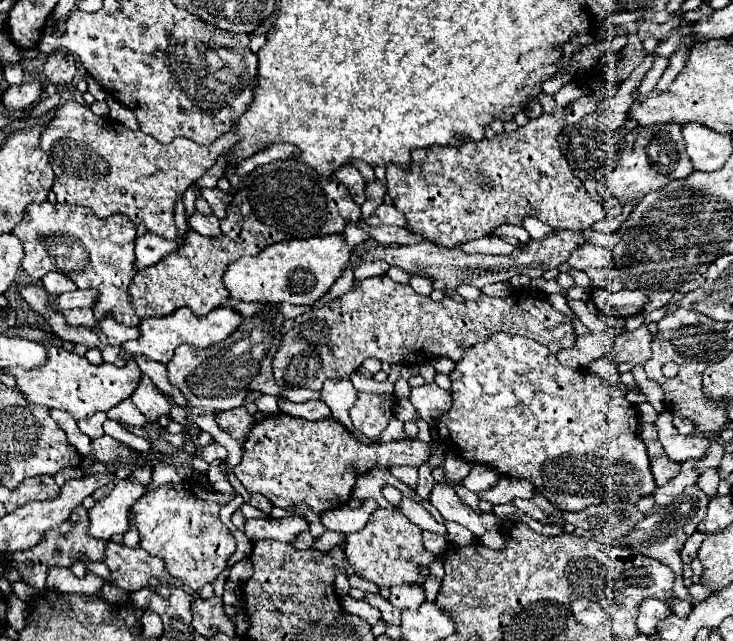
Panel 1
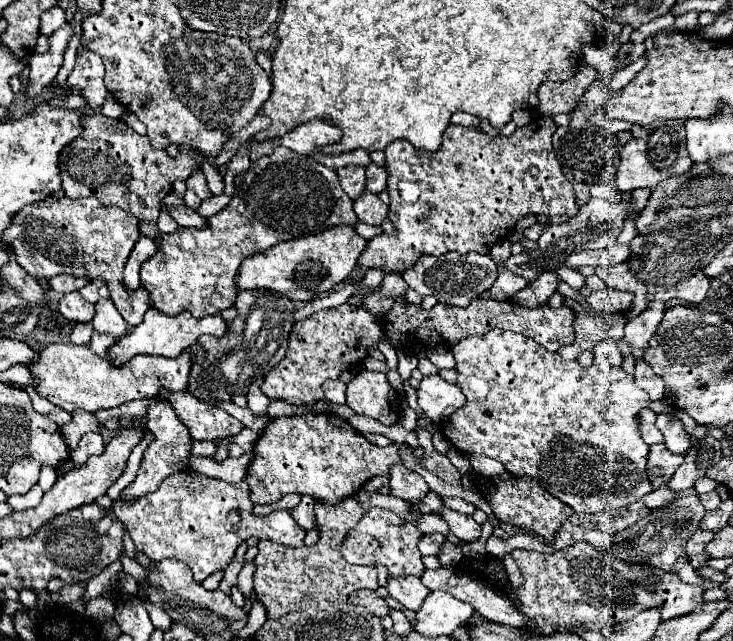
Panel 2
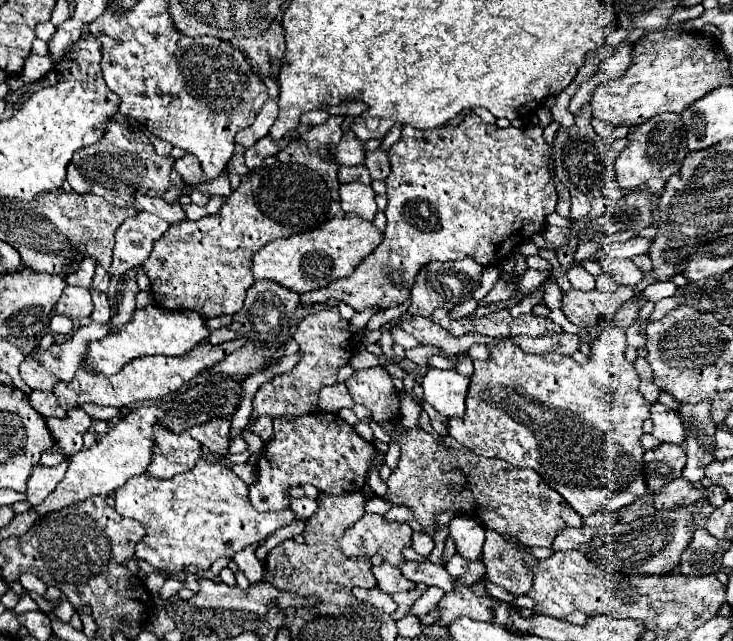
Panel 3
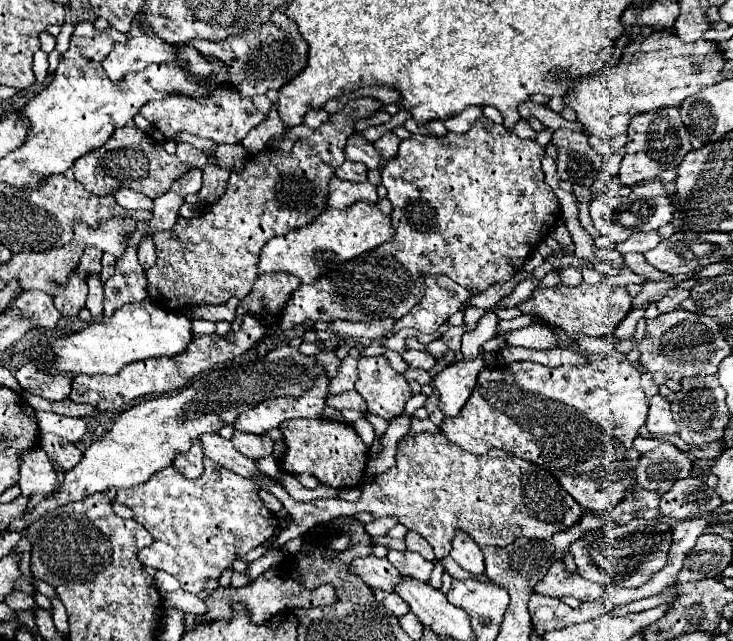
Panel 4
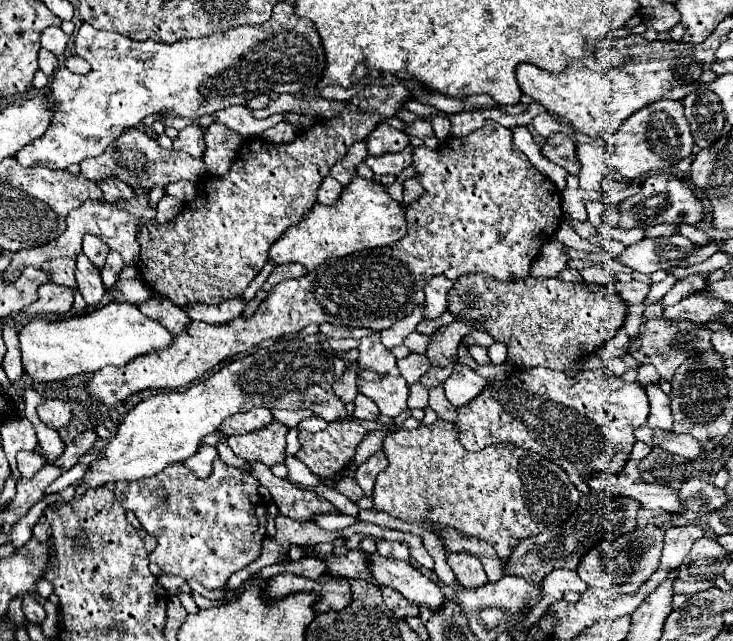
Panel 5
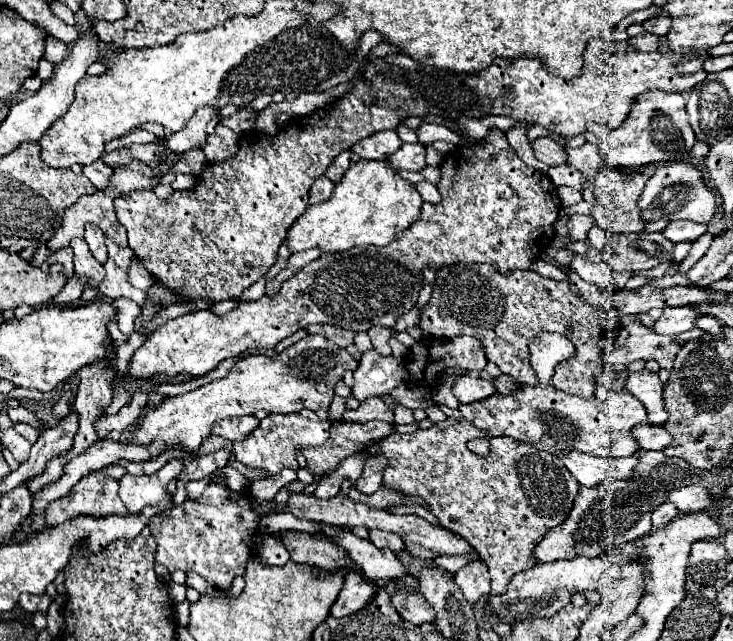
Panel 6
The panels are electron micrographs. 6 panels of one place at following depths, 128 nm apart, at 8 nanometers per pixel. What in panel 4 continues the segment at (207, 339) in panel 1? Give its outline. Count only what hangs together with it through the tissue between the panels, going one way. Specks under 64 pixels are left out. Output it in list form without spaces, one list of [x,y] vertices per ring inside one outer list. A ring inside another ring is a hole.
[[[150,298],[140,304],[126,304],[118,308],[108,324],[94,322],[84,330],[70,334],[62,340],[44,340],[48,350],[54,352],[54,364],[60,372],[70,374],[116,374],[122,366],[146,360],[152,356],[182,354],[192,340],[192,320],[182,312],[172,312],[156,306]]]

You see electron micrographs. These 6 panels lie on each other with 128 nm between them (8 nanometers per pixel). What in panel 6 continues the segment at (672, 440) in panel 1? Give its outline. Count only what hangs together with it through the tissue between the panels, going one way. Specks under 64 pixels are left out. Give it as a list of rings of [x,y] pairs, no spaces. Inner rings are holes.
[[[648,370],[632,372],[632,374],[628,374],[626,390],[632,392],[638,400],[642,400],[642,404],[646,406],[650,424],[662,426],[668,420],[668,412],[664,408],[664,398],[662,398],[664,386],[662,386],[658,374],[648,372]]]

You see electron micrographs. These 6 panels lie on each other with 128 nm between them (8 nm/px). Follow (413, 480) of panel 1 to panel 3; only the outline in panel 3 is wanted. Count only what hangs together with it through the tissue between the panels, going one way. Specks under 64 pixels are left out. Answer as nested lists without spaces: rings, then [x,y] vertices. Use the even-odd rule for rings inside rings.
[[[390,442],[390,448],[388,448],[388,452],[386,452],[384,462],[386,462],[392,470],[396,470],[396,466],[398,466],[398,458],[400,458],[400,446],[398,446],[396,442]],[[380,496],[372,498],[372,506],[366,506],[366,512],[376,512],[376,514],[386,514],[394,504],[390,500],[384,500]]]

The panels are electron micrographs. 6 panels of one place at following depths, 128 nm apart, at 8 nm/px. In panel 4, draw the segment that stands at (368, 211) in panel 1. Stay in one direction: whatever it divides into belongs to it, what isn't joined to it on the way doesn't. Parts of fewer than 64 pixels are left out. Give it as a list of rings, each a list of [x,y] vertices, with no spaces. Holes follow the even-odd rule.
[[[388,132],[388,134],[384,134],[380,140],[374,142],[374,148],[376,148],[376,152],[378,152],[384,160],[390,160],[392,156],[396,156],[398,144],[400,144],[400,140],[398,140],[394,134]]]

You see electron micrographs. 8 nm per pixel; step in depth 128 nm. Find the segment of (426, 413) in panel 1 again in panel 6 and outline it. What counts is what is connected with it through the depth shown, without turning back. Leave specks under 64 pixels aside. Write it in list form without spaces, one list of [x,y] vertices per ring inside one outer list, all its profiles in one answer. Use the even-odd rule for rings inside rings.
[[[462,374],[456,376],[456,382],[452,386],[452,394],[460,400],[460,404],[470,404],[476,400],[484,400],[488,396],[492,396],[496,390],[492,386],[490,380],[484,378],[476,378],[470,374]]]

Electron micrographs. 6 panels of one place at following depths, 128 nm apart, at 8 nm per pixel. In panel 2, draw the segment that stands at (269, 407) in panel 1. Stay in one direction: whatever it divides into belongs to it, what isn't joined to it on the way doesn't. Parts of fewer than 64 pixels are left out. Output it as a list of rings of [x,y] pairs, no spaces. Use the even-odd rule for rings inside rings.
[[[258,378],[256,382],[252,382],[252,386],[250,386],[248,394],[246,394],[246,398],[248,398],[248,408],[250,408],[256,416],[262,416],[262,414],[268,410],[270,402],[272,402],[272,398],[270,398],[270,400],[264,398],[264,394],[262,394],[262,390],[260,390],[260,384],[262,384],[262,378]]]

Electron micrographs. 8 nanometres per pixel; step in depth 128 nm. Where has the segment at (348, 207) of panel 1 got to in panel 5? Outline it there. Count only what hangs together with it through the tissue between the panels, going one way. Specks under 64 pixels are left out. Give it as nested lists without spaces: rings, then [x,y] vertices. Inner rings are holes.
[[[378,76],[372,86],[352,96],[352,100],[346,102],[346,108],[336,118],[330,118],[326,122],[320,120],[312,128],[300,130],[298,136],[288,144],[272,144],[266,138],[248,138],[242,144],[228,174],[200,178],[196,188],[202,194],[198,194],[194,202],[186,204],[180,216],[162,226],[152,224],[152,220],[144,222],[138,236],[138,276],[150,290],[160,294],[162,298],[168,298],[176,306],[198,302],[220,304],[222,300],[242,296],[254,276],[268,262],[268,248],[272,246],[272,242],[276,242],[290,226],[302,222],[304,216],[314,208],[314,204],[318,202],[316,192],[322,180],[328,176],[330,168],[344,158],[350,144],[366,138],[382,120],[394,116],[396,110],[402,108],[402,102],[410,98],[410,90],[422,88],[418,84],[404,84],[394,76]]]

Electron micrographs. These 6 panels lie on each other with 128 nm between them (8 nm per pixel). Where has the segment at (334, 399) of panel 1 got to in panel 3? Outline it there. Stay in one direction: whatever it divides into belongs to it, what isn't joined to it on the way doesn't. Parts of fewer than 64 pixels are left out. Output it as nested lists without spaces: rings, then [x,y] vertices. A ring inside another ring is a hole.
[[[336,382],[336,384],[324,386],[324,388],[320,390],[318,406],[320,406],[320,410],[338,412],[340,408],[352,408],[352,406],[354,406],[354,400],[352,400],[352,396],[348,394],[346,386]]]

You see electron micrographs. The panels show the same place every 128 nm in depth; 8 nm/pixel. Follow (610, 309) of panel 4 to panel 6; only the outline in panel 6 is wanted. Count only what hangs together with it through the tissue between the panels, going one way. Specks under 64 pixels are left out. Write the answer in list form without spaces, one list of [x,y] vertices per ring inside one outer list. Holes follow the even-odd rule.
[[[454,264],[440,268],[436,276],[432,300],[422,310],[420,328],[426,334],[434,338],[478,338],[484,344],[488,360],[504,374],[528,386],[536,384],[530,364],[530,342],[540,332],[562,334],[574,344],[576,354],[556,366],[552,384],[584,398],[594,394],[596,380],[602,374],[602,354],[614,348],[614,338],[622,326],[620,320],[608,316],[602,306],[592,306],[572,292],[570,282],[556,282],[532,270],[500,274],[488,264]]]

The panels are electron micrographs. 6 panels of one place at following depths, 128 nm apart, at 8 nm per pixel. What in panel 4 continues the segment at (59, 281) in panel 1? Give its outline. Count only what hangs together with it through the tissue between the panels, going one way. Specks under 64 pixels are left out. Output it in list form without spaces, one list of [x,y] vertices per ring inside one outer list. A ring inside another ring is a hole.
[[[86,248],[82,258],[80,258],[80,264],[76,268],[78,276],[82,280],[88,280],[90,274],[100,274],[100,258],[102,258],[102,252],[98,248]]]

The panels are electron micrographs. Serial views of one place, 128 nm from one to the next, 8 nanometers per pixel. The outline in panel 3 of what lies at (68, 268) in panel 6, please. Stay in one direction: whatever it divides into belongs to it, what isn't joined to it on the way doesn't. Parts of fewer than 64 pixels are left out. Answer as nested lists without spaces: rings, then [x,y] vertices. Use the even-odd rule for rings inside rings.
[[[66,286],[58,304],[56,304],[56,314],[68,316],[70,320],[80,320],[92,314],[92,298],[88,288],[80,286]]]

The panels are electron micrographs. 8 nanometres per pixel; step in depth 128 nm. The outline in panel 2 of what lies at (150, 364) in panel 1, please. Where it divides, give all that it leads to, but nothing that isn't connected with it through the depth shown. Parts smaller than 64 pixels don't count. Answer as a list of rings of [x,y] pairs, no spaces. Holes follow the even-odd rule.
[[[162,388],[160,396],[166,398],[176,408],[178,418],[188,426],[188,432],[194,440],[214,440],[214,438],[222,438],[224,434],[240,434],[242,430],[240,420],[232,418],[222,408],[206,406],[190,392],[184,390],[170,392]]]

